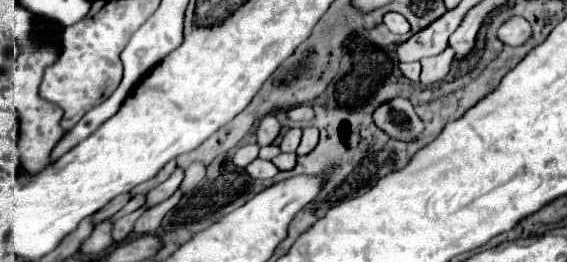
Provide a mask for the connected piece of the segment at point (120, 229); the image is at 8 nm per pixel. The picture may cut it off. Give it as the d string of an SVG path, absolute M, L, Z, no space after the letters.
M148 206L138 208L136 212L132 212L132 214L124 216L124 218L120 218L120 220L114 224L114 240L116 240L116 242L122 242L122 240L124 240L124 238L134 230L136 220L138 220L146 210L148 210Z

